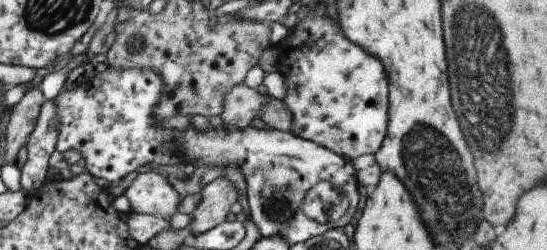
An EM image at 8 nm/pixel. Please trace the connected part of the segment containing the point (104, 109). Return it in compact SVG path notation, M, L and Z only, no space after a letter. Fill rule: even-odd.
M106 68L102 73L87 77L82 85L71 90L62 90L54 101L57 105L59 130L55 150L62 153L66 150L79 151L84 158L85 171L93 178L101 177L107 183L120 181L127 173L134 173L140 165L150 164L157 160L167 147L166 131L154 125L152 116L154 104L162 91L162 80L154 70L130 68L117 70Z

